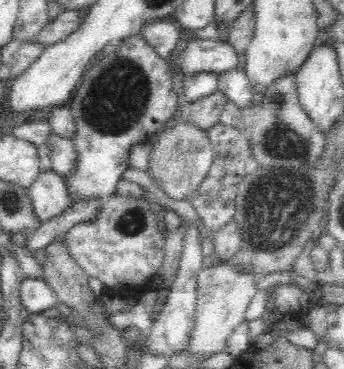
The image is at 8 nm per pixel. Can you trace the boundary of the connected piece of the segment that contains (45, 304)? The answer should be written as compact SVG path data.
M24 277L20 281L19 297L21 308L32 314L40 313L58 304L55 292L42 277Z

